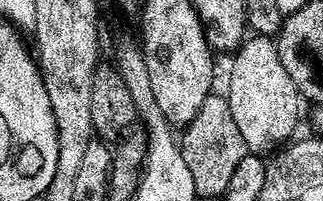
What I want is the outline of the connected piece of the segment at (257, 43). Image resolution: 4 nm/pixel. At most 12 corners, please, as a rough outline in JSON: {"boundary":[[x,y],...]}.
{"boundary":[[271,36],[233,54],[226,96],[245,150],[285,144],[302,101]]}

